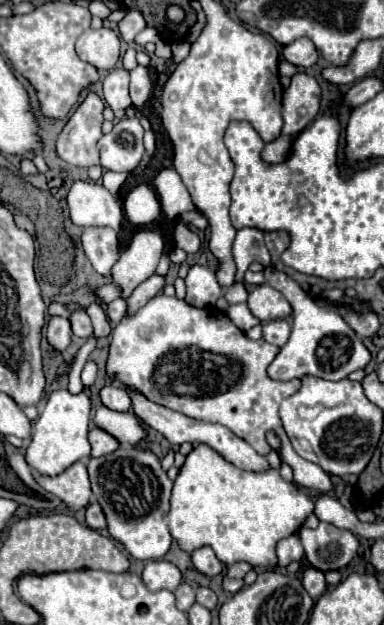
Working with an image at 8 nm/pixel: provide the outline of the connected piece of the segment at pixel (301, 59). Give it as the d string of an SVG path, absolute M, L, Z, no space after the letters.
M296 39L288 47L280 47L280 61L296 67L312 67L318 61L318 51L310 39Z

